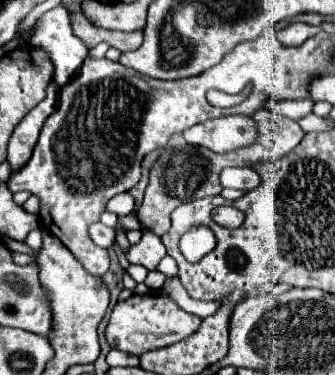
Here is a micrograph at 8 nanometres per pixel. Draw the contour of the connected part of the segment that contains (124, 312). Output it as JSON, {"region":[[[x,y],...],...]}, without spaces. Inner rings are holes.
{"region":[[[133,294],[125,302],[117,302],[117,306],[113,308],[109,324],[105,328],[105,336],[107,342],[121,352],[143,354],[155,348],[165,348],[175,342],[181,342],[183,338],[191,336],[200,327],[201,322],[202,318],[181,310],[169,296]]]}

